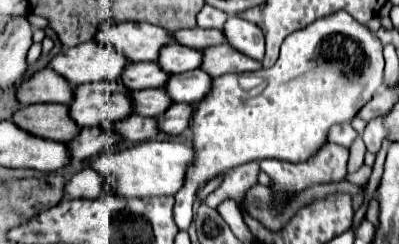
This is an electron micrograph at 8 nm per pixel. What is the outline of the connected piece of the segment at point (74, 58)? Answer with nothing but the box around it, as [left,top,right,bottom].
[48,41,128,85]

